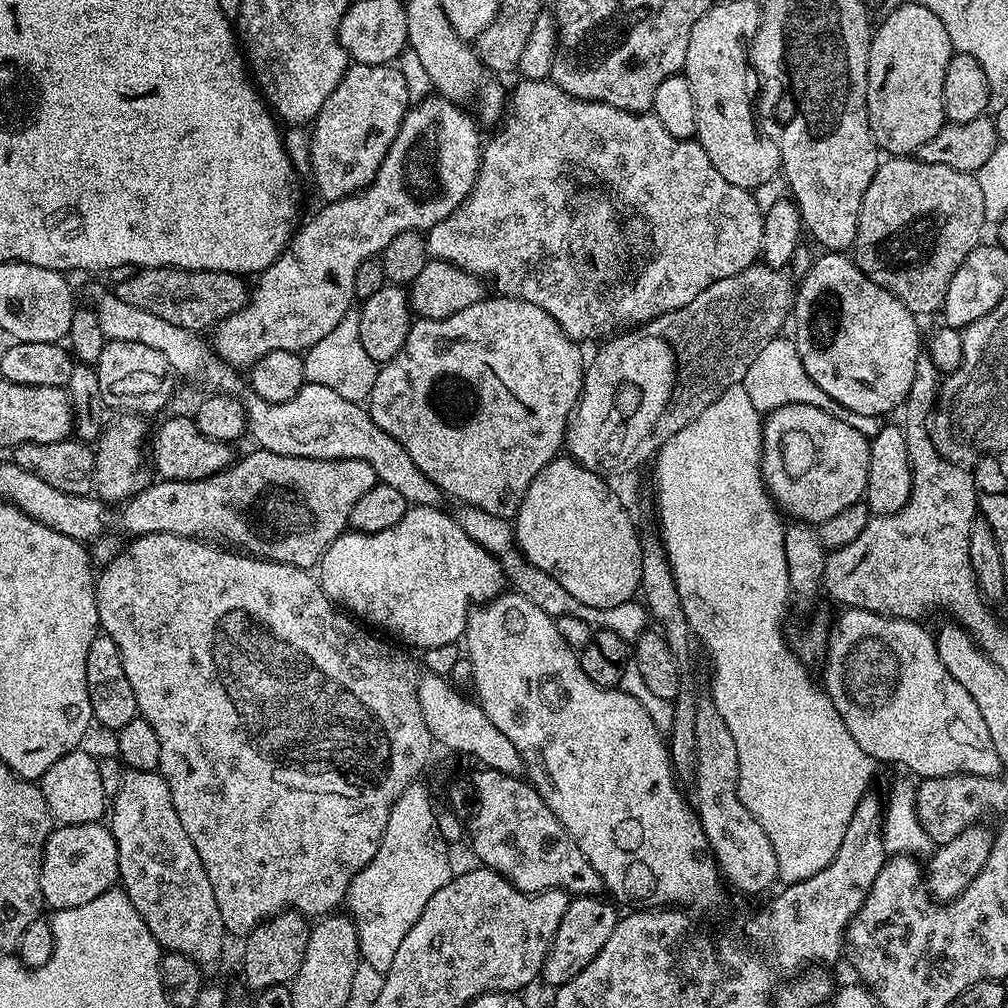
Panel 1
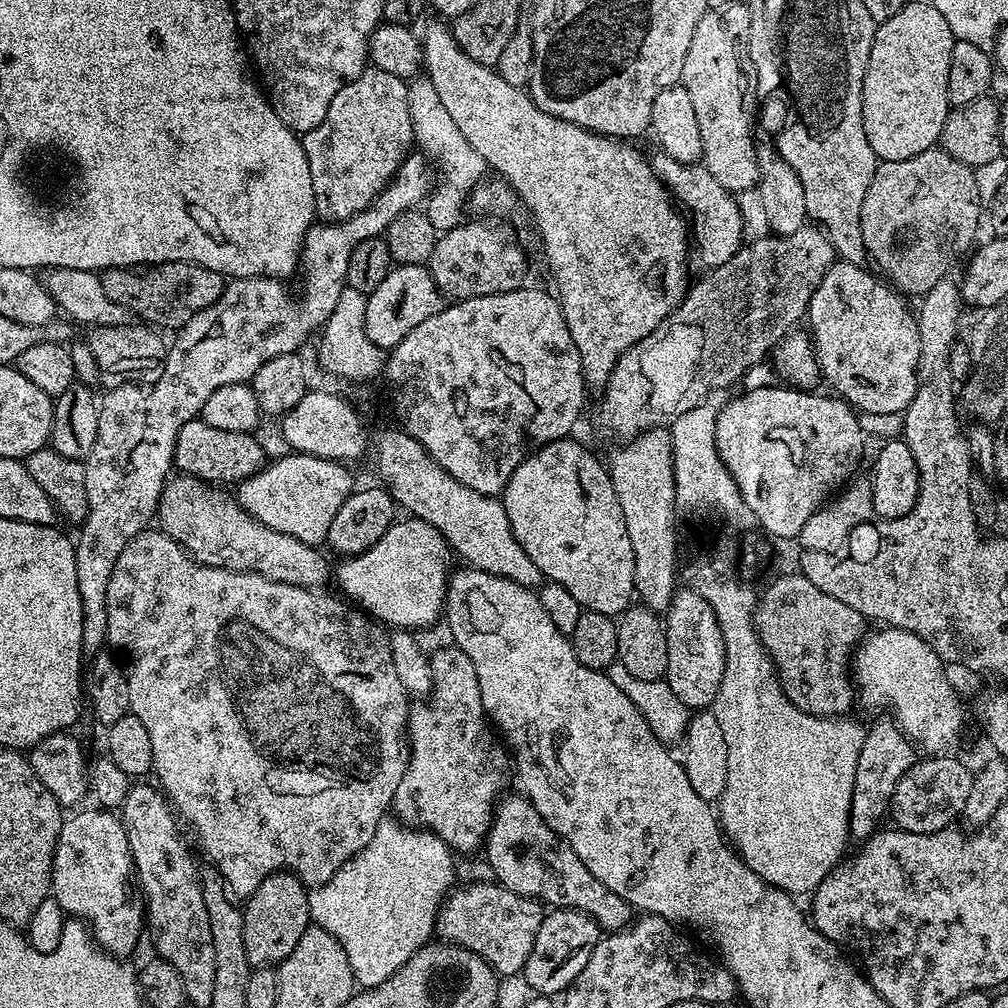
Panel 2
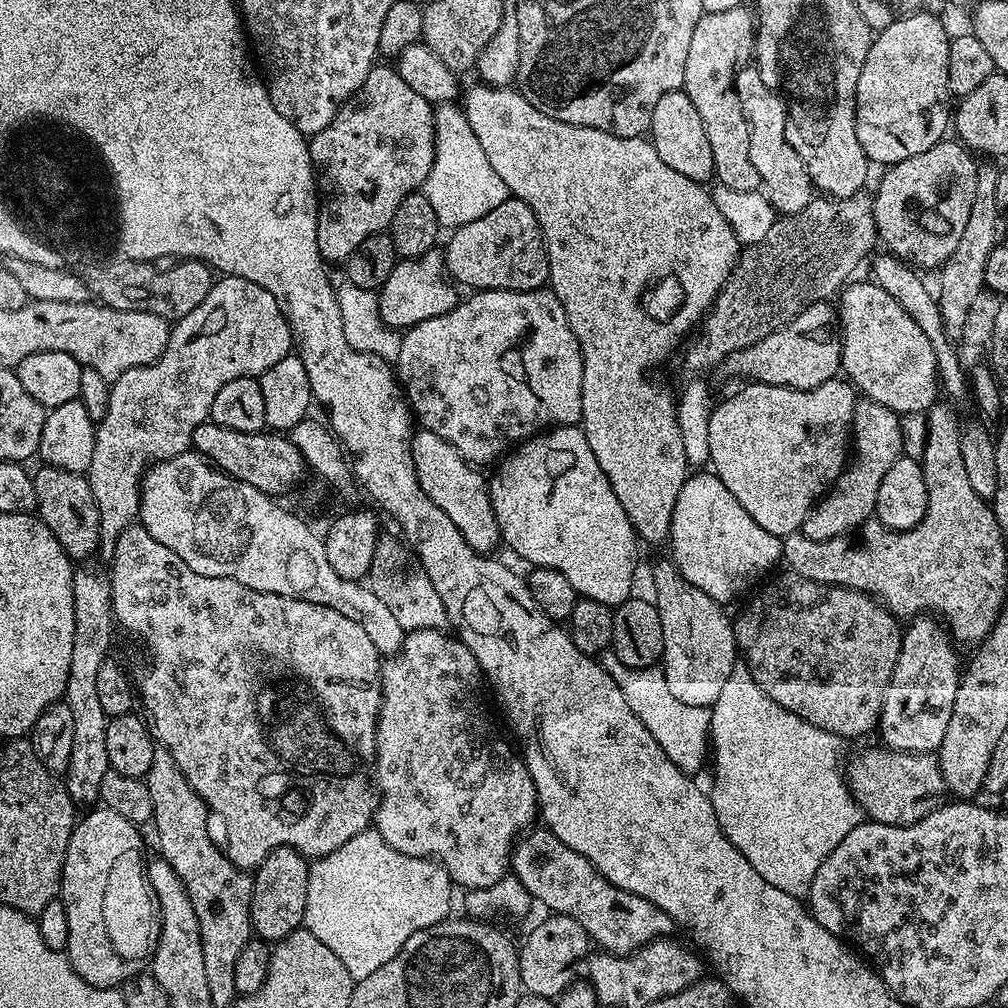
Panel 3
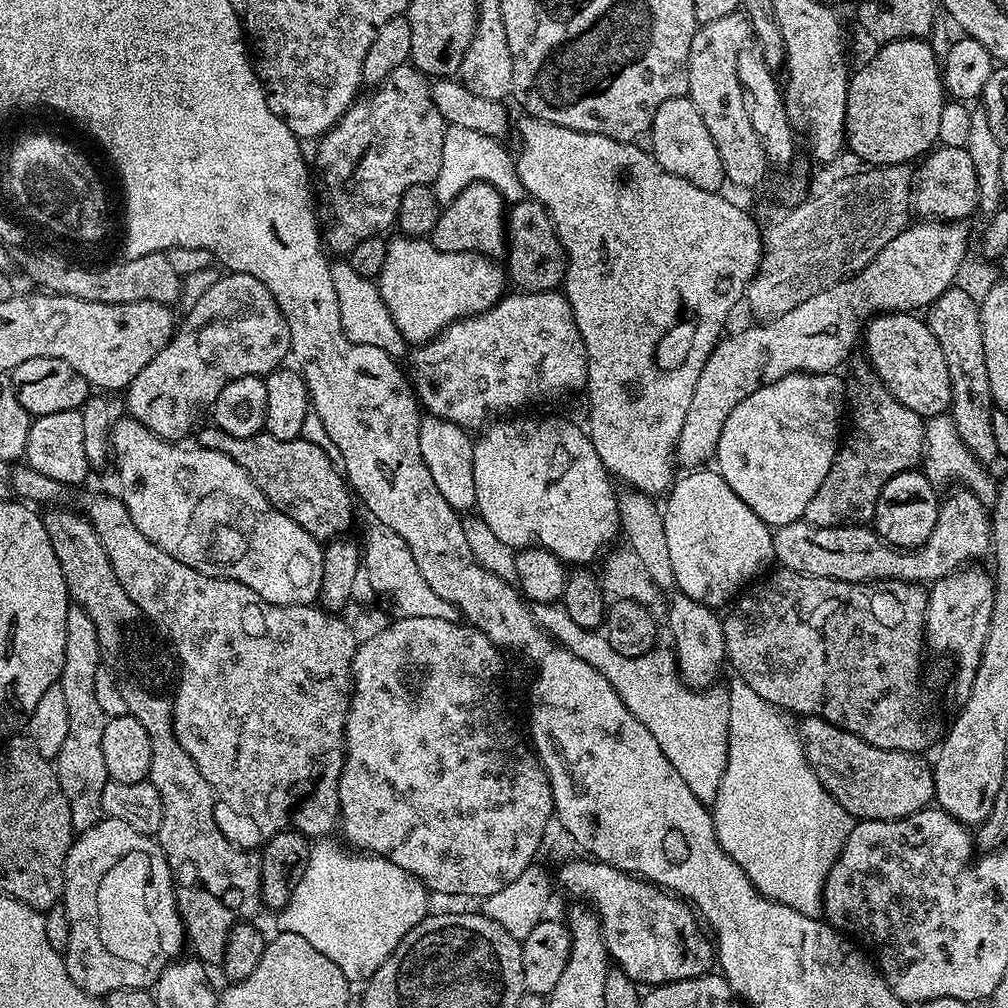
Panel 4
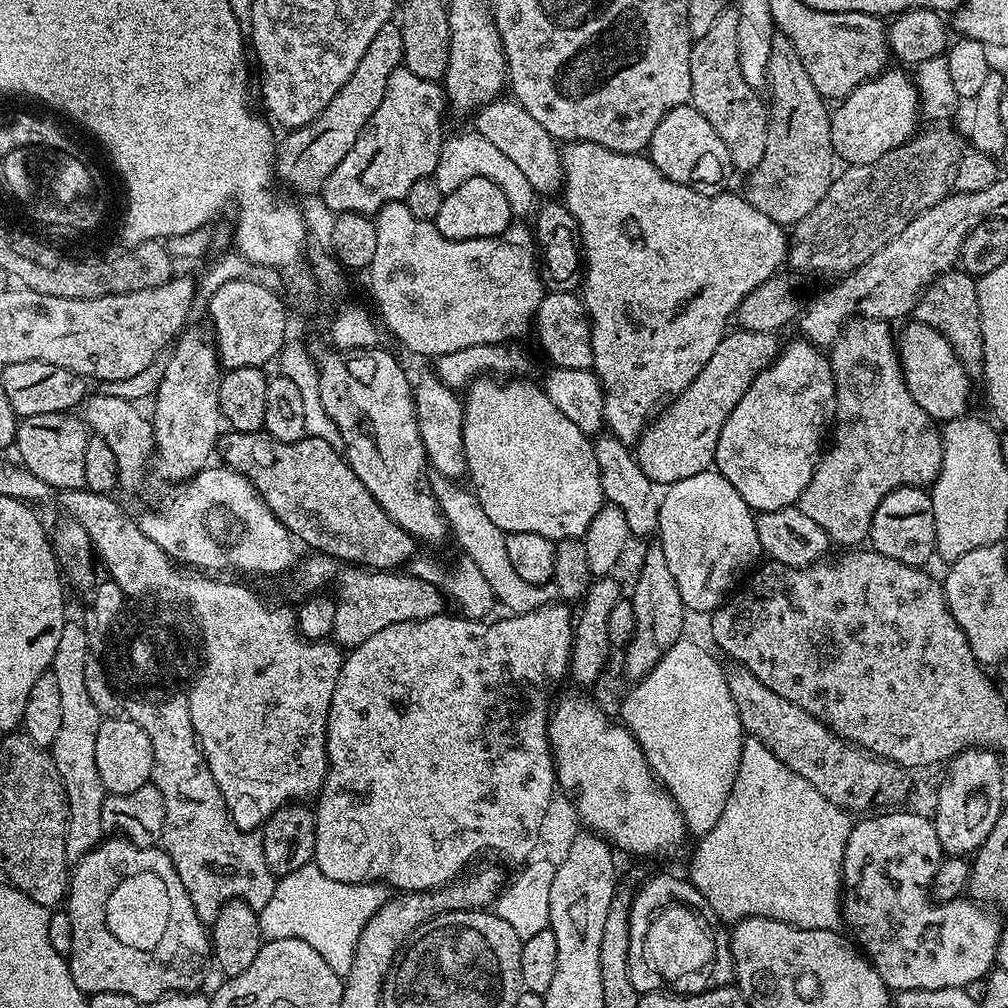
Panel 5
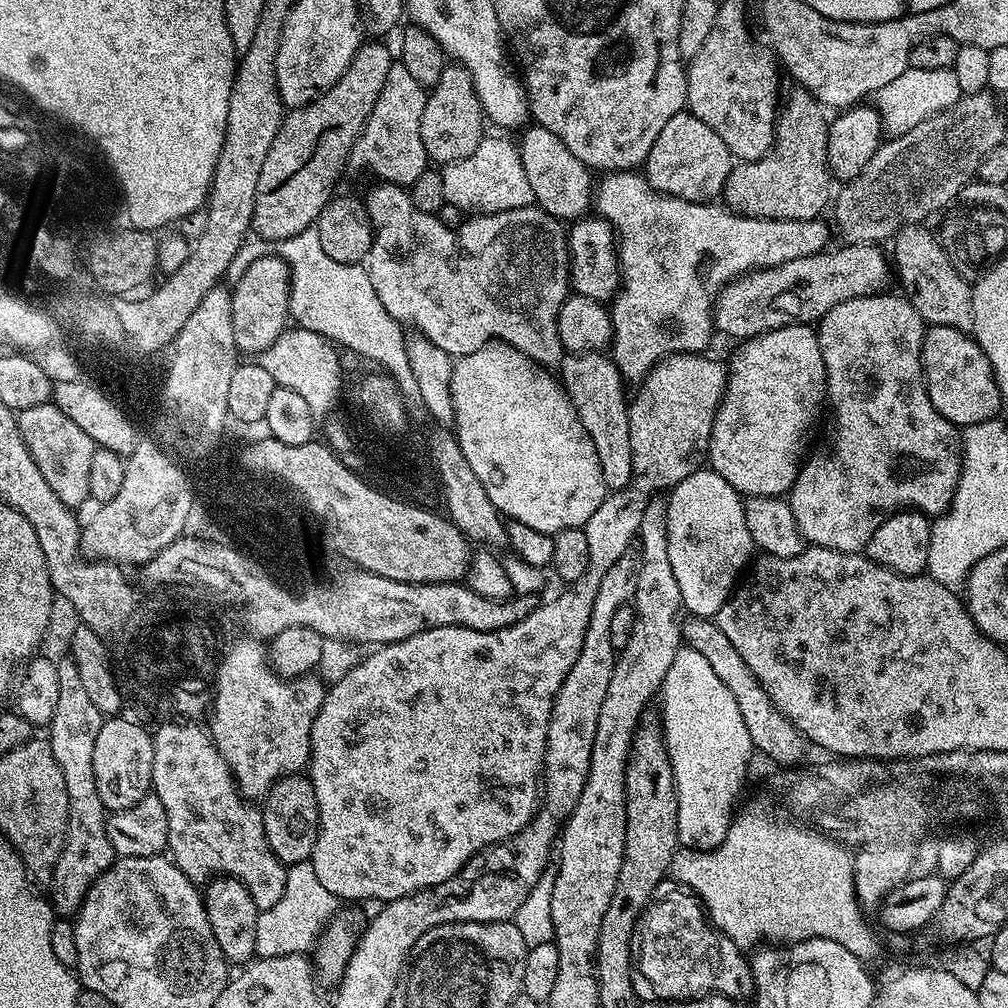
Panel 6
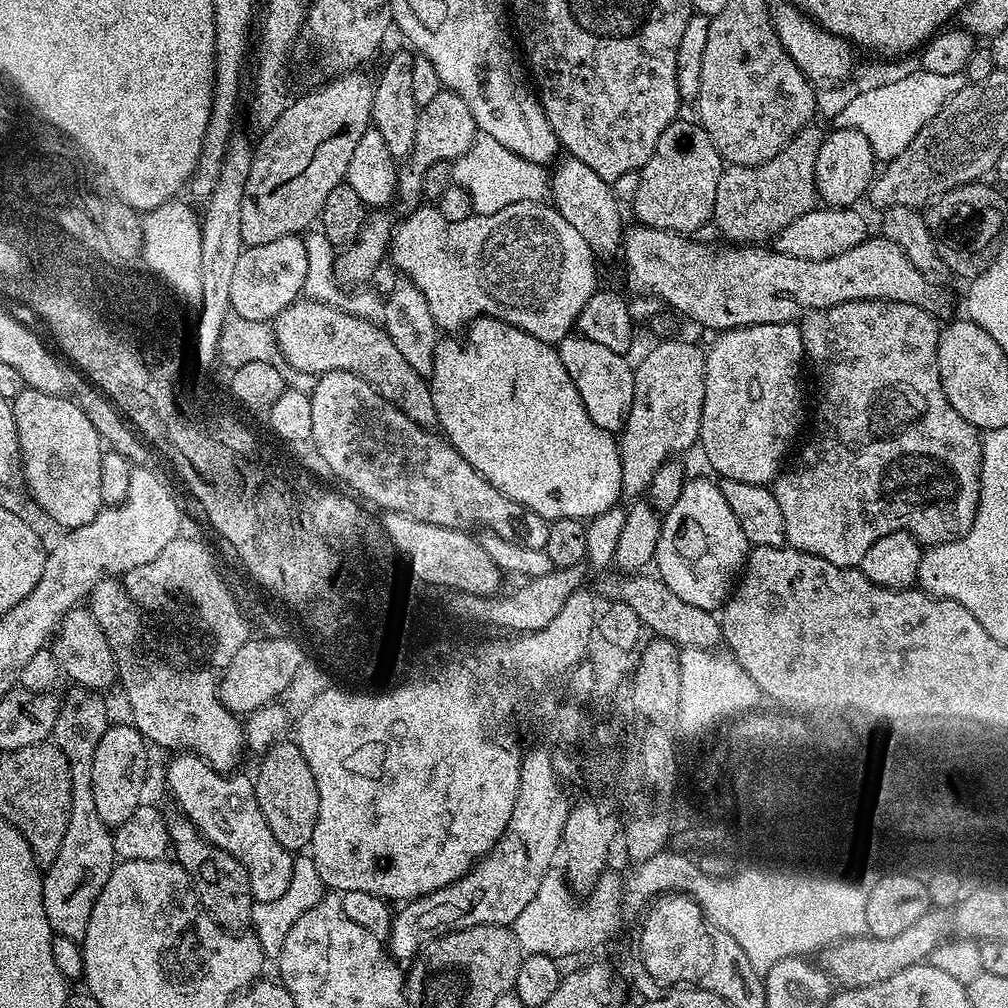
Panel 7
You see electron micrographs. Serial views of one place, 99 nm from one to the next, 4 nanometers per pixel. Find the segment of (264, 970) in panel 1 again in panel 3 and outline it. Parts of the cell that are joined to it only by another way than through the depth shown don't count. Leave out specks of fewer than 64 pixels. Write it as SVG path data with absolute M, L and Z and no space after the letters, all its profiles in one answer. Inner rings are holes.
M275 848L254 870L250 918L253 933L265 942L279 942L304 923L309 861L292 848Z

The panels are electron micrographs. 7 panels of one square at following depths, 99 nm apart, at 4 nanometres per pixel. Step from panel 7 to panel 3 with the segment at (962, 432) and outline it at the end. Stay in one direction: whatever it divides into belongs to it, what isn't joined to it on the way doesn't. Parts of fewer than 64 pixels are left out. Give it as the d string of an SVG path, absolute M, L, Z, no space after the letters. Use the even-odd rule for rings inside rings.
M867 398L857 399L852 415L850 444L854 455L844 471L840 473L840 477L806 514L802 529L806 538L829 540L848 536L873 519L878 486L882 478L886 478L886 470L894 466L894 462L904 451L900 422L901 417L894 410Z

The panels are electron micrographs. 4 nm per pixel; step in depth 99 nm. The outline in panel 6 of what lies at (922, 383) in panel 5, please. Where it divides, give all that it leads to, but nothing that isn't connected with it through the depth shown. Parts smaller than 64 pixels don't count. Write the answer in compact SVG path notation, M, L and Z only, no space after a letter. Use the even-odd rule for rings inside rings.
M931 325L924 333L924 381L934 402L934 410L951 424L967 426L995 420L1001 415L1000 391L990 366L990 358L975 336L951 328Z

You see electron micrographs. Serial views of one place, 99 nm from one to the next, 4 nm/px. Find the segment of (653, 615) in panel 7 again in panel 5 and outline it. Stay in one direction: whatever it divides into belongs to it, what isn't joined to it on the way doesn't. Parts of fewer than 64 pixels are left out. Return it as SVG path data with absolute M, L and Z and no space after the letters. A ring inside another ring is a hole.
M733 663L731 667L732 669L729 667L726 672L730 686L730 698L738 710L740 725L743 726L745 733L751 739L766 745L774 754L774 758L778 758L778 762L782 762L790 770L794 770L794 774L802 774L802 778L806 778L806 782L810 782L810 786L814 786L814 790L818 790L818 794L830 798L830 802L834 802L834 806L843 808L849 814L864 814L871 809L868 807L879 796L882 803L888 804L884 806L895 805L892 804L895 800L907 798L908 791L912 788L912 780L908 777L911 775L900 765L892 764L888 760L881 760L880 757L873 756L865 748L859 748L858 745L851 744L848 740L837 736L821 720L806 714L806 710L802 710L802 706L794 706L794 702L786 702L786 698L774 694L774 690L770 690L770 686L762 686L762 682L758 682L758 678L754 678L754 674L750 674L750 670L746 670L741 664Z

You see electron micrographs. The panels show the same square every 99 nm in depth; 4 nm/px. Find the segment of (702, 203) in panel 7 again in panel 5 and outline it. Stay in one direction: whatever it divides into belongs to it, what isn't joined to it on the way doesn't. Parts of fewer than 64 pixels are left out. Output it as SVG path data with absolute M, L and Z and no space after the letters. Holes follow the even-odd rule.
M691 103L670 110L670 114L658 122L658 130L654 130L646 152L666 178L707 196L725 191L734 177L730 150L726 150L722 138L714 134L714 126L710 126L710 122L706 122L706 118L702 118Z

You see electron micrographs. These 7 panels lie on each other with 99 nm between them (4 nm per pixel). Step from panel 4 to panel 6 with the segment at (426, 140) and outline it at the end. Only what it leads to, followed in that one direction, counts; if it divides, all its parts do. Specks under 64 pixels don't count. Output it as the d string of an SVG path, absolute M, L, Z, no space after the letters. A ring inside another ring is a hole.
M394 62L390 66L390 74L386 74L382 94L378 94L378 102L374 102L374 110L370 110L370 118L364 123L356 145L348 156L347 167L356 172L373 172L375 179L385 184L411 186L430 164L422 146L422 110L426 110L427 101L428 92L410 75L410 70L406 70L404 64Z

